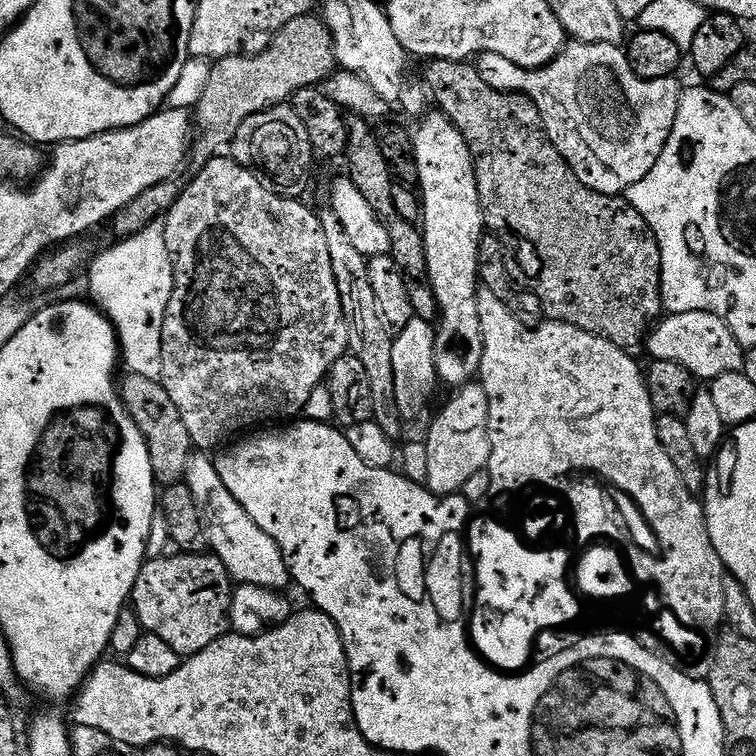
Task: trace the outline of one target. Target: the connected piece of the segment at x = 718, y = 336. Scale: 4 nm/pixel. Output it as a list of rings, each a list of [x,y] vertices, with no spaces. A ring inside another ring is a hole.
[[[692,310],[669,313],[649,331],[644,346],[653,359],[678,362],[690,370],[695,379],[704,379],[704,382],[710,382],[719,374],[744,369],[744,346],[734,338],[727,319],[717,312]]]

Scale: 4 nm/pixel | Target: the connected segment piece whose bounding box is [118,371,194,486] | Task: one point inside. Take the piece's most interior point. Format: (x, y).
(146, 401)

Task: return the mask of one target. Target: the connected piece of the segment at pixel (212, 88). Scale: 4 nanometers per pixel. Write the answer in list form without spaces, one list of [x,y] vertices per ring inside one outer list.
[[[316,14],[290,18],[290,22],[278,29],[272,35],[272,41],[260,52],[247,56],[224,56],[215,61],[209,67],[202,98],[198,98],[194,106],[198,135],[190,152],[191,159],[196,159],[197,165],[205,164],[227,145],[236,127],[250,114],[285,103],[299,88],[327,81],[335,64],[332,33]]]

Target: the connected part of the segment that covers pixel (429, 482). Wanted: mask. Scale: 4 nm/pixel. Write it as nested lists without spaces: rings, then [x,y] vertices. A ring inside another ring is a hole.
[[[483,383],[461,384],[436,412],[424,436],[424,477],[422,483],[434,494],[450,496],[459,493],[462,482],[475,472],[487,468],[490,454],[488,437],[488,399]]]

